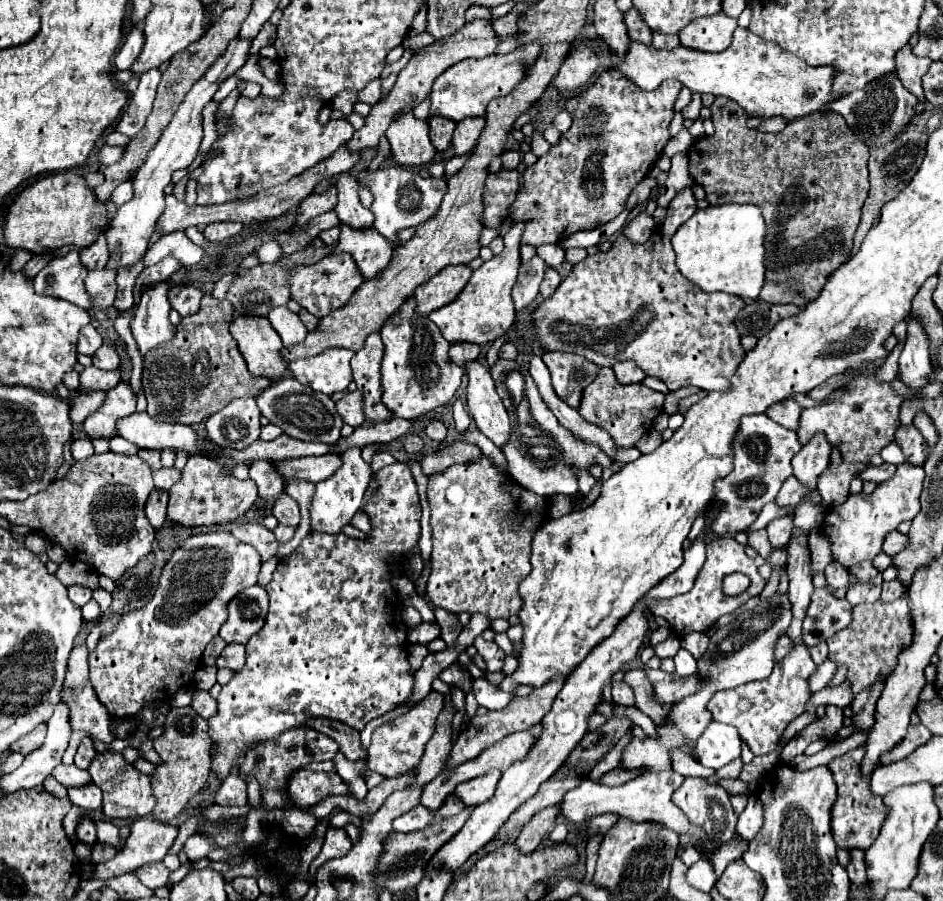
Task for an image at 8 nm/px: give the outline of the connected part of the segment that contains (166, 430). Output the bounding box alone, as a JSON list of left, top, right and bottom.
[117,412,239,476]

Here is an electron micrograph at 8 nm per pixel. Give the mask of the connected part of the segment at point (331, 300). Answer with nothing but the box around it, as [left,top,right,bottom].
[287,252,365,318]

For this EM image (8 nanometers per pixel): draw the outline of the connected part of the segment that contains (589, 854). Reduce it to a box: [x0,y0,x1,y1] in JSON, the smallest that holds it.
[583,835,602,882]

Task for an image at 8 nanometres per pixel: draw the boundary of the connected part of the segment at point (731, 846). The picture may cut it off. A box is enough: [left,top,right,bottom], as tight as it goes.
[711,836,749,876]

